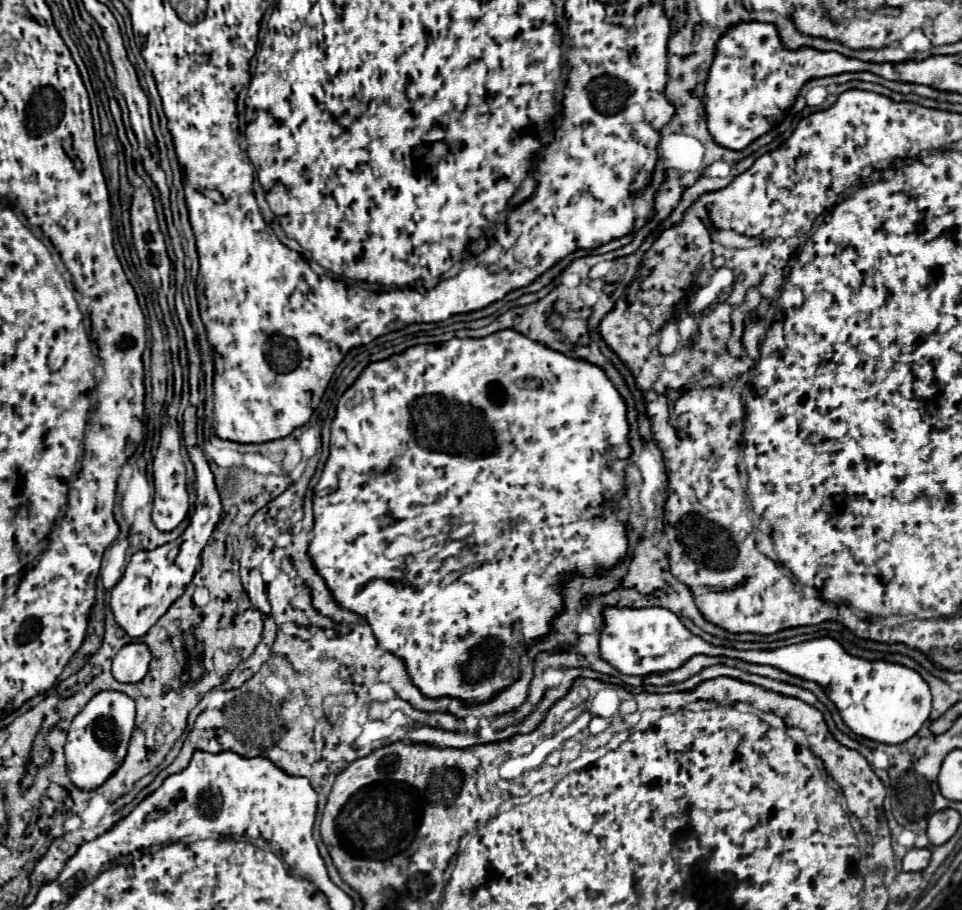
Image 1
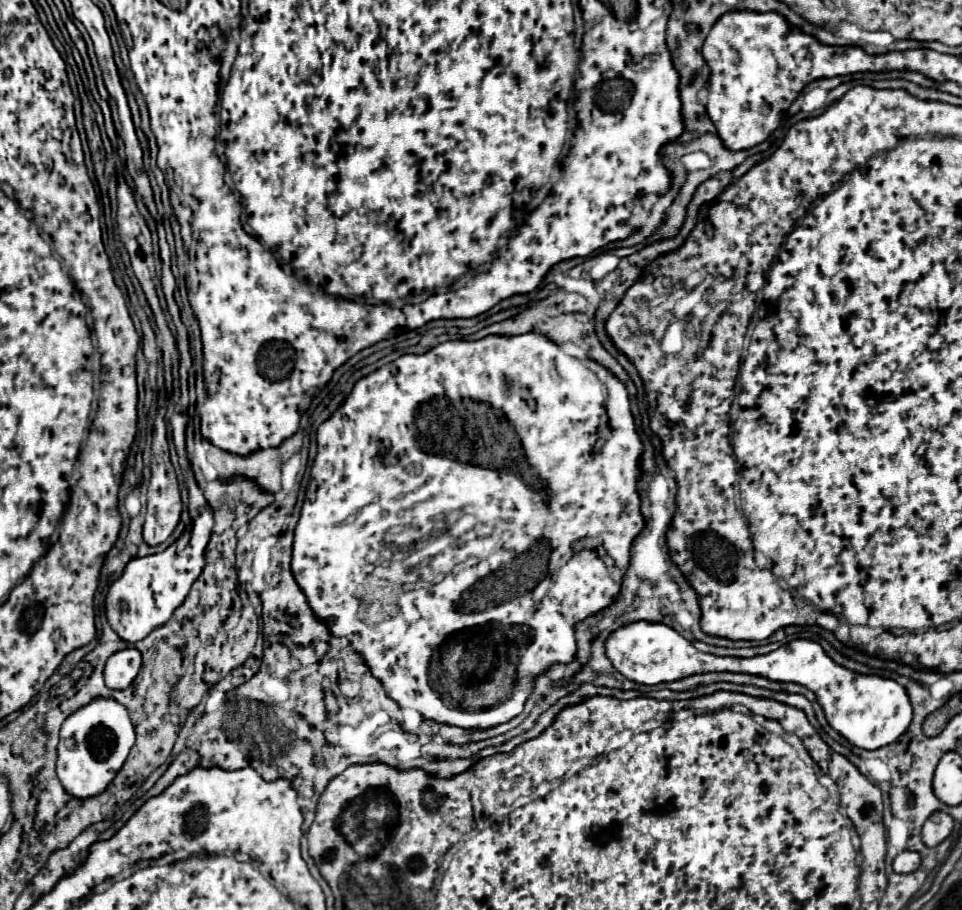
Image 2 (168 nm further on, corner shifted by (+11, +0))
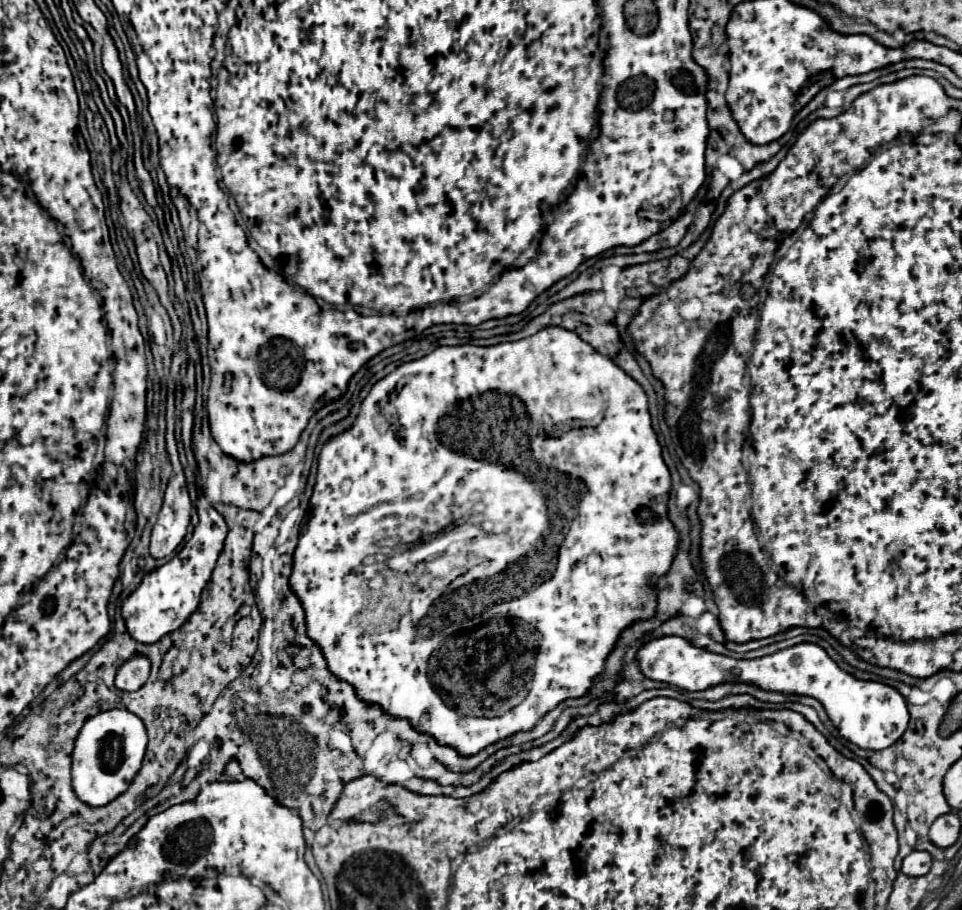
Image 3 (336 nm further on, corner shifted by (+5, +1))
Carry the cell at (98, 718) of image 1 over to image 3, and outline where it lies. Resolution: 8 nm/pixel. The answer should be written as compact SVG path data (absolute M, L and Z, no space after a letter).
M107 710L85 722L73 750L73 790L89 806L107 806L121 796L143 766L147 732L139 716L129 710Z

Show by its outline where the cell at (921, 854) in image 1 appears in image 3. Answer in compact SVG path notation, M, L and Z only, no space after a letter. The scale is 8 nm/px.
M913 850L905 860L903 860L903 868L901 872L907 876L925 876L931 868L931 854L929 852L921 852L921 850Z

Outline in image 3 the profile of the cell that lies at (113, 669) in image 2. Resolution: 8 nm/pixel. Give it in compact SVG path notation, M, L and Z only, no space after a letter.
M133 658L127 660L117 672L115 686L125 692L139 690L149 678L149 668L151 668L149 660L133 660Z

